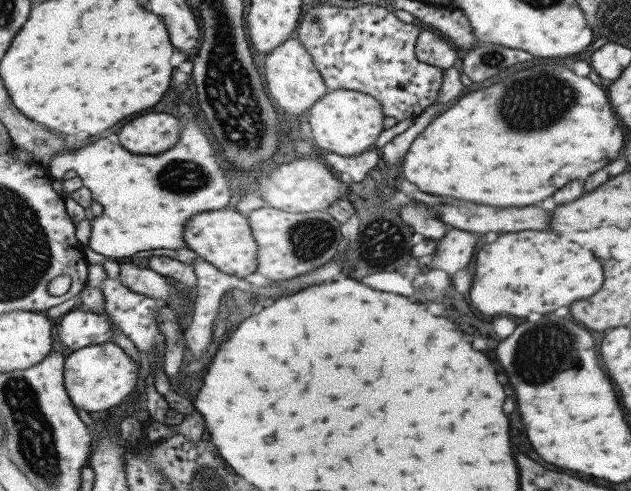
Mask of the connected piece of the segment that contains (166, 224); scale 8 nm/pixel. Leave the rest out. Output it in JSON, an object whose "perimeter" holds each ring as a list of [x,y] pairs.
{"perimeter":[[[180,104],[180,112],[184,116],[184,134],[180,134],[180,143],[168,152],[162,154],[144,155],[130,152],[122,148],[120,144],[112,140],[98,140],[92,146],[86,148],[68,149],[52,158],[49,170],[58,179],[64,178],[68,170],[75,170],[77,176],[84,180],[85,187],[91,191],[92,199],[103,207],[100,216],[90,220],[92,223],[92,236],[87,246],[94,252],[102,254],[109,259],[116,260],[125,256],[132,256],[142,250],[156,250],[156,248],[168,248],[168,250],[180,250],[188,248],[185,229],[188,220],[201,212],[210,210],[224,210],[232,194],[230,190],[230,176],[226,176],[226,170],[218,162],[218,154],[208,138],[208,134],[196,124],[188,104]]]}

